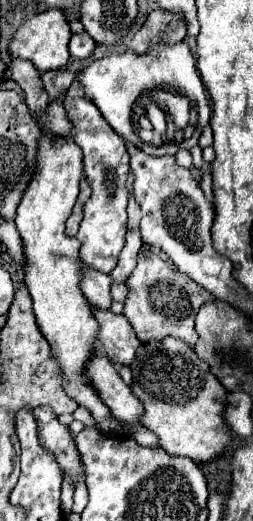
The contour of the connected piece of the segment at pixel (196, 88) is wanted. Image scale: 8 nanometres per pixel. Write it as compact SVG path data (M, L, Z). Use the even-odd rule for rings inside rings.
M156 42L152 46L152 50L144 56L138 56L134 52L122 52L122 54L110 54L106 58L94 60L92 64L88 64L84 70L80 70L74 80L80 84L80 88L84 90L86 98L92 100L96 104L96 108L100 110L102 118L126 140L130 140L132 144L136 144L142 152L152 154L152 156L168 156L168 154L176 154L180 148L192 148L198 142L198 136L202 132L202 128L208 124L210 120L210 98L208 92L196 72L196 64L194 58L190 54L190 48L186 46L186 42L178 42L174 46L166 46ZM158 88L170 88L178 94L188 96L196 106L198 106L198 124L196 130L192 134L192 138L184 140L182 144L164 144L164 146L152 146L142 142L140 138L136 138L136 130L132 128L132 104L136 104L140 100L140 96L144 96L146 92L154 92Z

